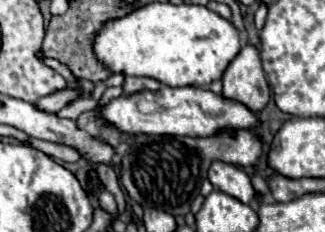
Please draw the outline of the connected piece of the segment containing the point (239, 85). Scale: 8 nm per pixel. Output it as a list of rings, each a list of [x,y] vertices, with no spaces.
[[[244,45],[222,75],[222,93],[234,101],[244,101],[248,109],[262,111],[270,101],[270,87],[262,71],[258,49]]]

